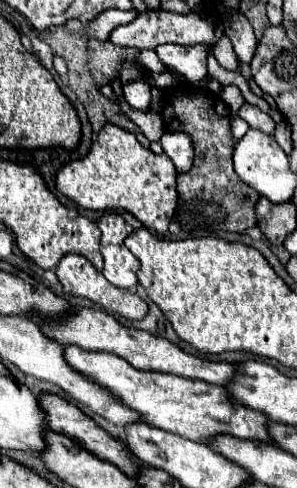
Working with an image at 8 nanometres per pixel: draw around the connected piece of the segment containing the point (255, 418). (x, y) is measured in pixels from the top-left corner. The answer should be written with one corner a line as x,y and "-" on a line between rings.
65,346
63,354
65,362
89,378
91,382
103,386
109,390
121,404
135,410
141,418
141,422
161,428
165,432
205,442
207,438
215,434
233,434
239,438
255,438
269,442
267,436
267,418
261,412
249,410
249,408
237,408
227,400
227,390
223,386
215,386
201,380
189,380
175,374
163,374
163,372
139,372
123,358
109,354
109,352
87,352
77,346

